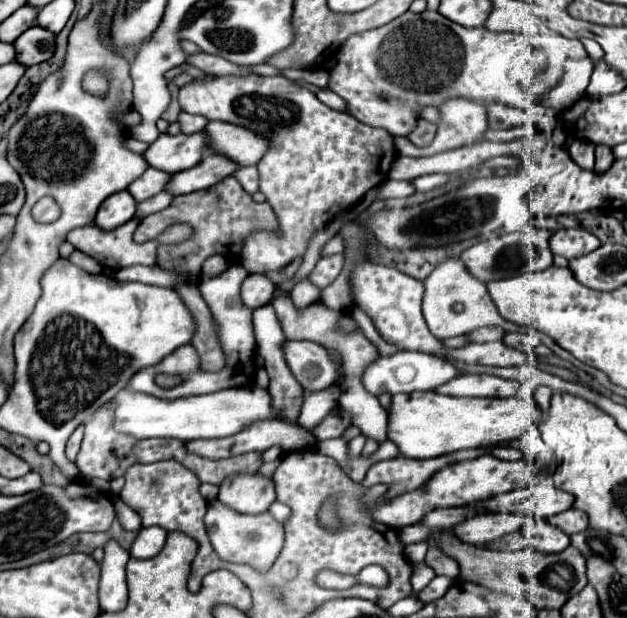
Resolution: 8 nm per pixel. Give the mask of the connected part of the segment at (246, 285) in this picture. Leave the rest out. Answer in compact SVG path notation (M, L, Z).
M250 274L240 288L240 298L244 302L244 306L248 308L260 308L264 304L268 304L272 300L272 292L274 292L274 284L260 274Z

